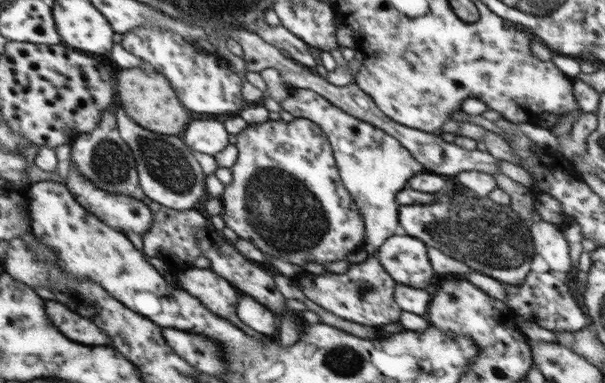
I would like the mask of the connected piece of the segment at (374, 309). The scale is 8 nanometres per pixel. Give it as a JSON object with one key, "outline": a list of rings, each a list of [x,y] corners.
{"outline":[[[369,255],[367,259],[359,264],[351,264],[345,273],[328,272],[323,276],[304,272],[297,280],[297,284],[303,288],[305,296],[319,304],[319,308],[325,308],[327,312],[333,312],[343,320],[350,320],[351,324],[363,324],[382,328],[386,324],[398,322],[402,308],[395,304],[394,294],[397,282],[389,273],[383,269],[379,259]]]}

